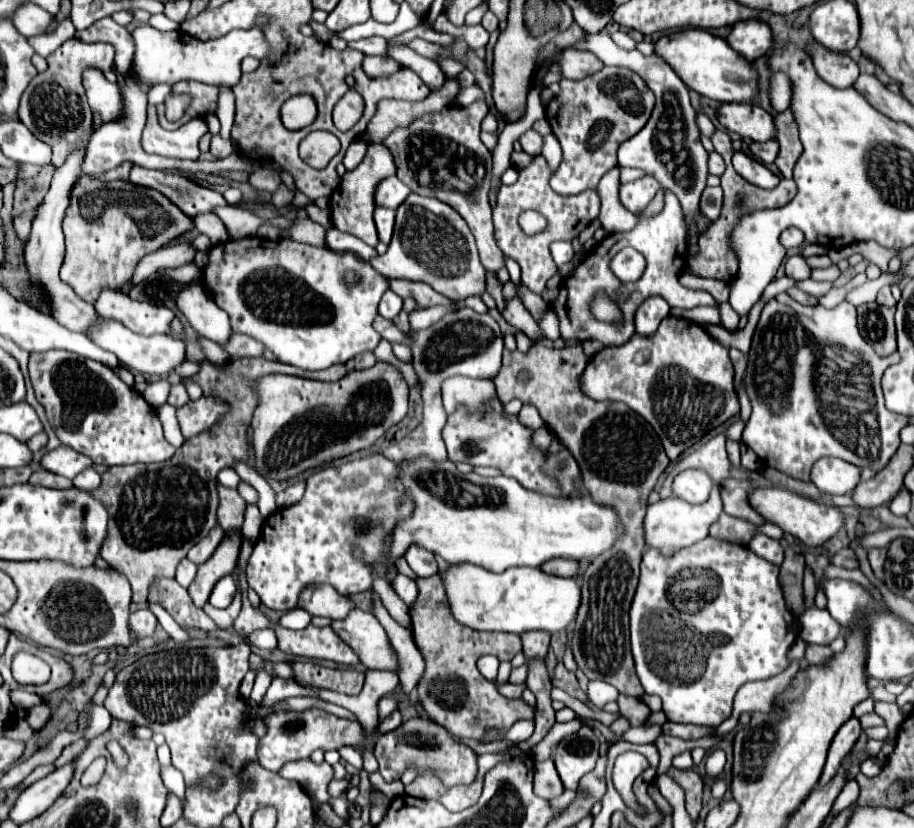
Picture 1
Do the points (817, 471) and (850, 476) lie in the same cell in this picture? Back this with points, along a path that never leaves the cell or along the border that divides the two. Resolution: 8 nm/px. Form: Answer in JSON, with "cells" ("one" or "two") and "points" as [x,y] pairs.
{"cells":"one","points":[[833,474]]}

